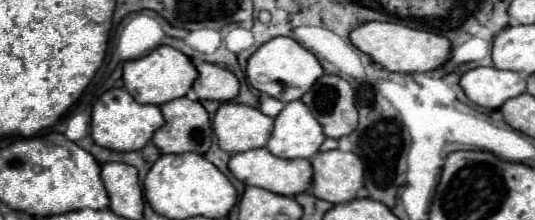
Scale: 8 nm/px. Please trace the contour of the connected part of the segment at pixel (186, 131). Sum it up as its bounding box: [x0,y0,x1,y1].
[153,96,211,154]

